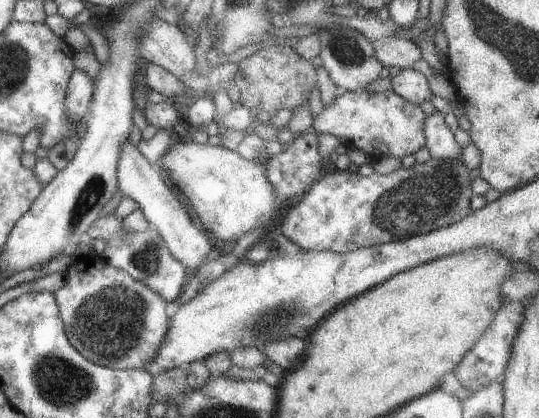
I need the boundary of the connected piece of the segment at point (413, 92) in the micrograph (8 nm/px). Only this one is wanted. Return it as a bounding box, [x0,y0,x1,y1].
[390,67,433,104]

